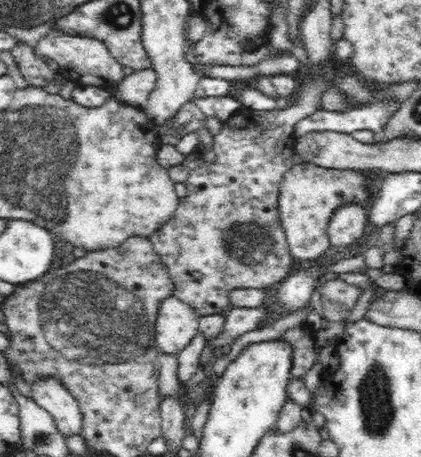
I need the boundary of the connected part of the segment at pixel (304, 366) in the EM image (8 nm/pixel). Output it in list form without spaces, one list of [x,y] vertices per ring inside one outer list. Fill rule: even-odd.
[[[298,326],[289,329],[277,340],[287,341],[293,350],[293,365],[291,380],[303,380],[306,373],[318,363],[318,348],[316,333],[311,326]]]

